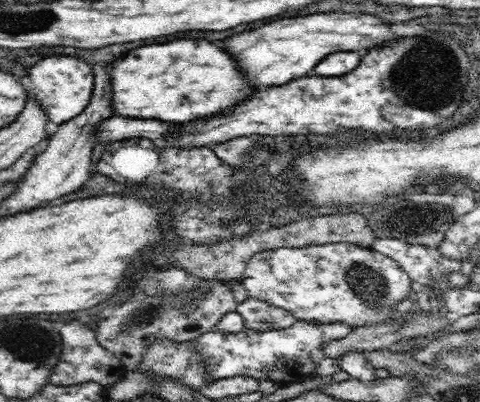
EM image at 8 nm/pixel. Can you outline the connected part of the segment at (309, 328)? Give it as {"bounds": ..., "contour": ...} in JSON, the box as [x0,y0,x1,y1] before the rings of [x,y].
{"bounds":[195,320,351,386],"contour":[[[297,320],[290,328],[257,332],[244,330],[227,334],[220,329],[212,329],[196,339],[195,352],[199,360],[205,362],[207,373],[213,380],[238,376],[249,376],[260,380],[272,380],[280,386],[303,381],[310,377],[312,370],[324,360],[322,346],[332,340],[341,340],[351,331],[349,324],[335,322],[316,324]]]}

